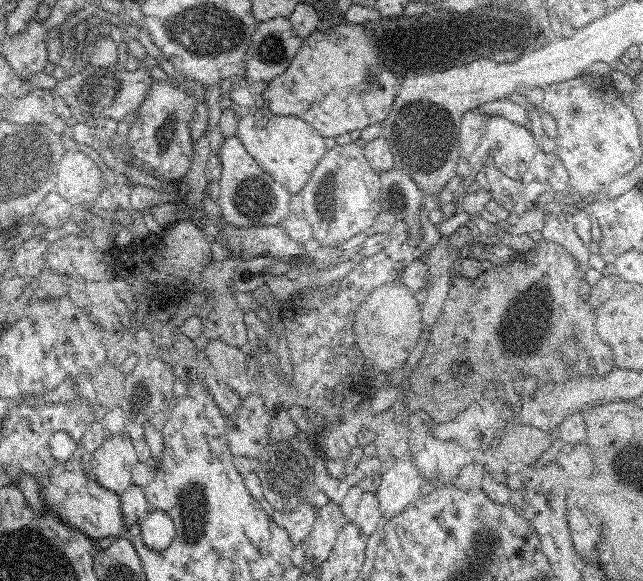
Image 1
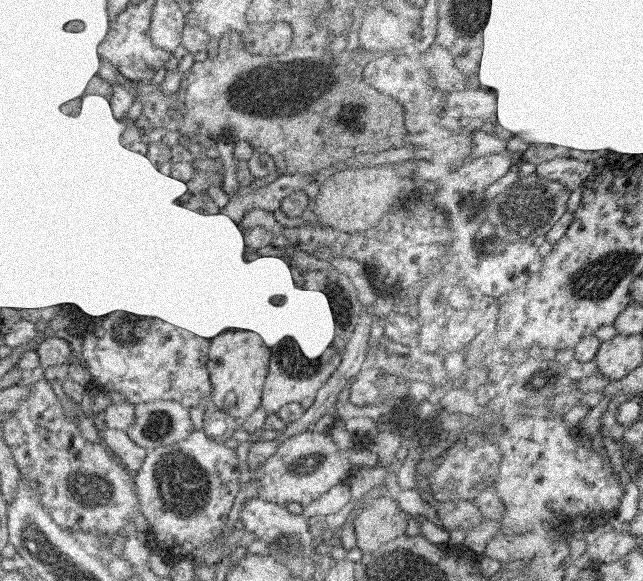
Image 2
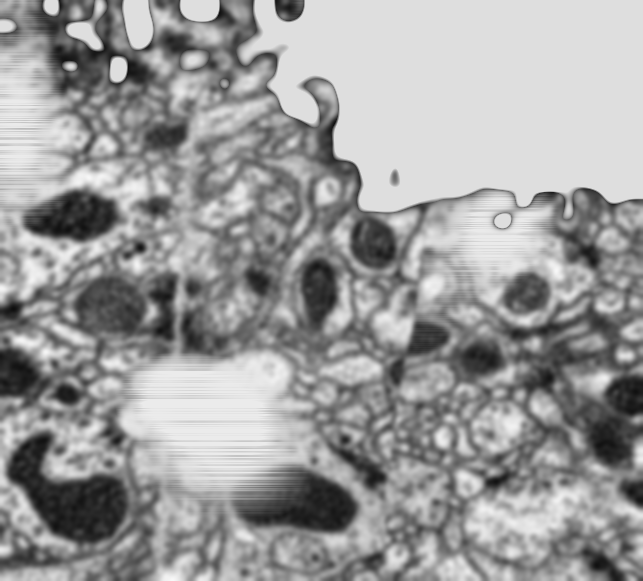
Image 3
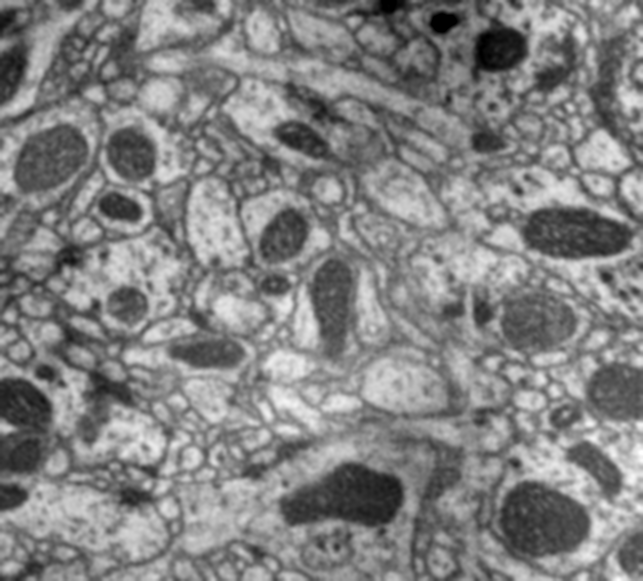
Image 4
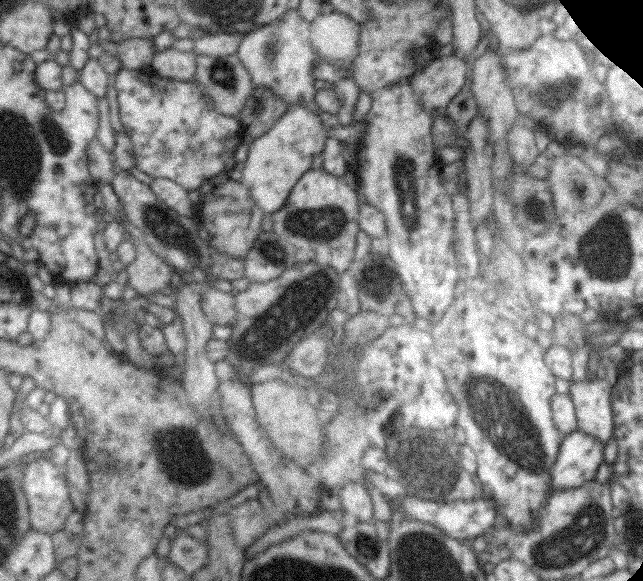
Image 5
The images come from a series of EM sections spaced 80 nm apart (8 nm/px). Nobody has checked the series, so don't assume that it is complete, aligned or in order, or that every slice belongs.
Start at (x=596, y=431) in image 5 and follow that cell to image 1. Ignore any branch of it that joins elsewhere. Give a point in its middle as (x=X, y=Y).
(x=113, y=465)

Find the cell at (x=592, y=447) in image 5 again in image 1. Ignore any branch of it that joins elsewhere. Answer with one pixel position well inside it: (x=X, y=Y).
(x=81, y=503)

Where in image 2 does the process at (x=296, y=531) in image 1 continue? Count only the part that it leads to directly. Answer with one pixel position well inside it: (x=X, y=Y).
(x=572, y=172)

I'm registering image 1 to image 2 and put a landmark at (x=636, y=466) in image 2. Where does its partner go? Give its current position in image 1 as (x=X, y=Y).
(x=13, y=423)

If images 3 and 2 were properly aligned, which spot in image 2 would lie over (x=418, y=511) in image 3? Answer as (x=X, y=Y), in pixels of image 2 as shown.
(x=158, y=87)

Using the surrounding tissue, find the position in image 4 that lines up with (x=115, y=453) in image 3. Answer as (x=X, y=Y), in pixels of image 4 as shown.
(x=521, y=465)

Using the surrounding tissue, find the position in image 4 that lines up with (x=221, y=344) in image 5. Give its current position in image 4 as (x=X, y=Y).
(x=309, y=391)

